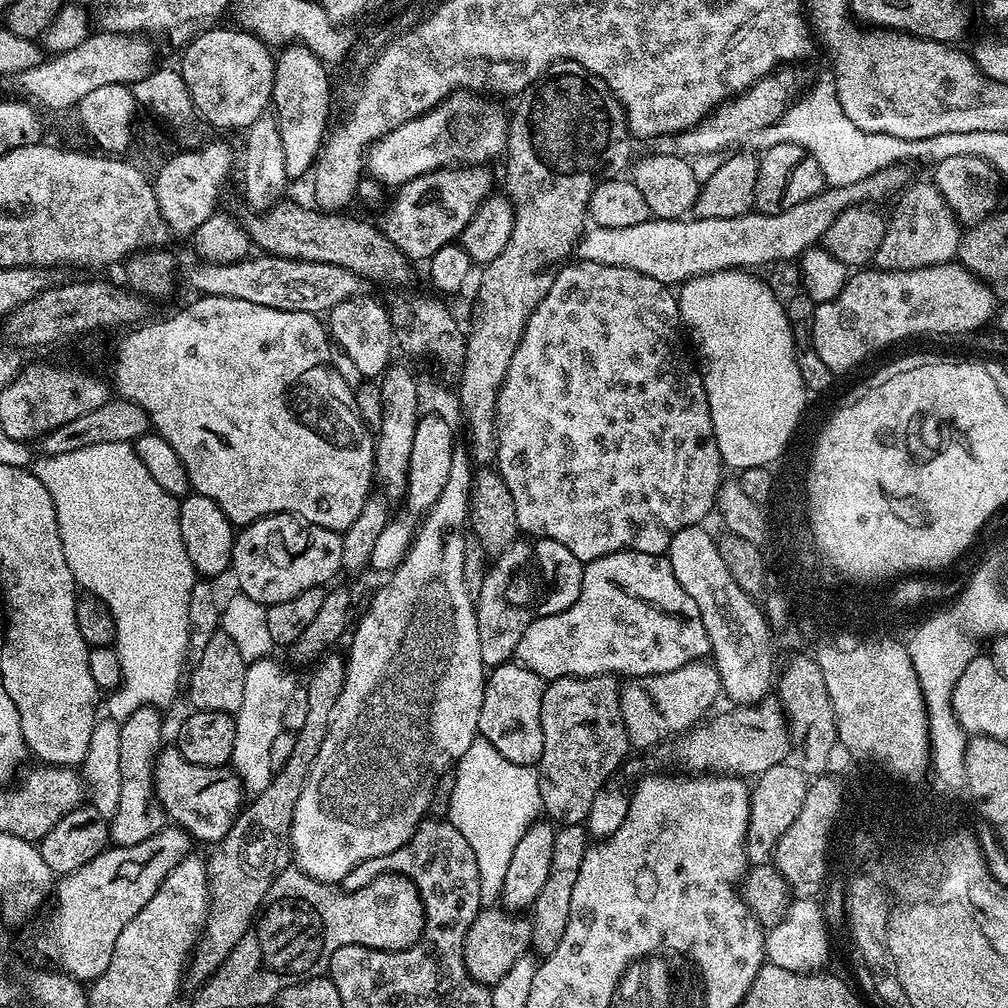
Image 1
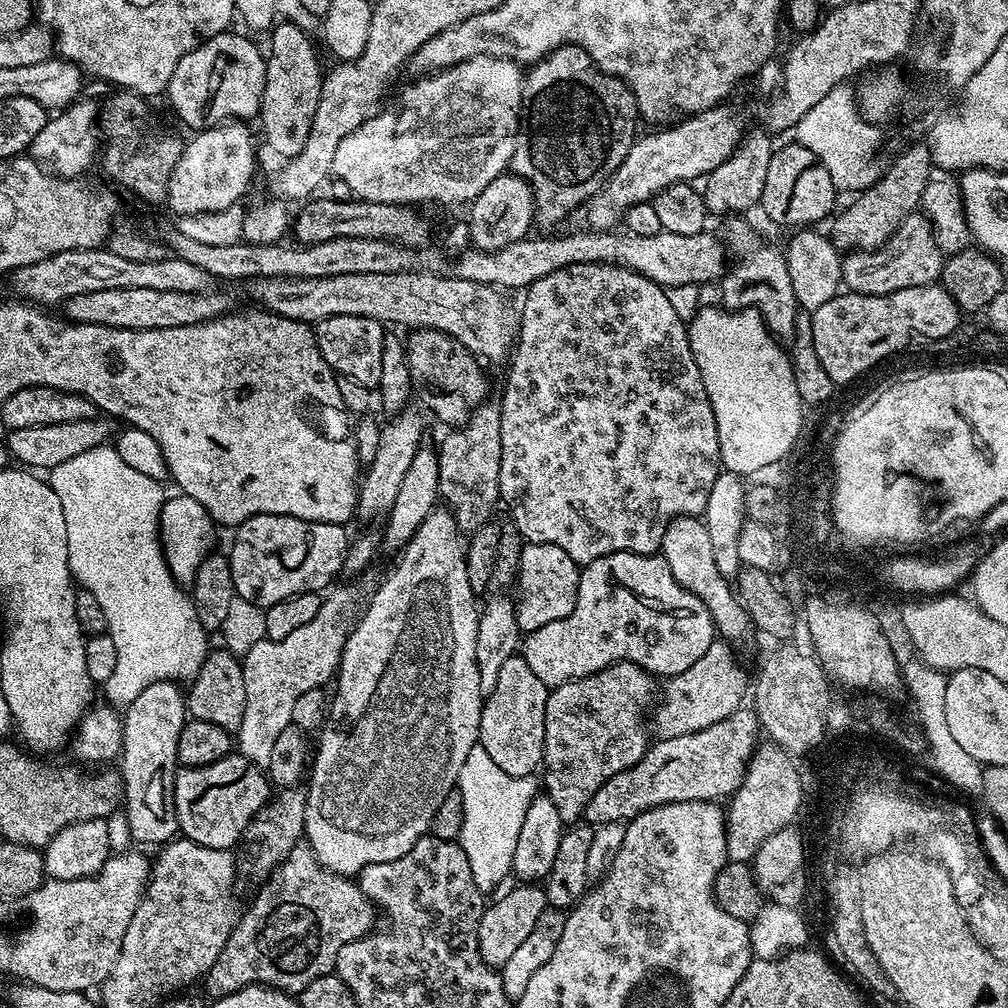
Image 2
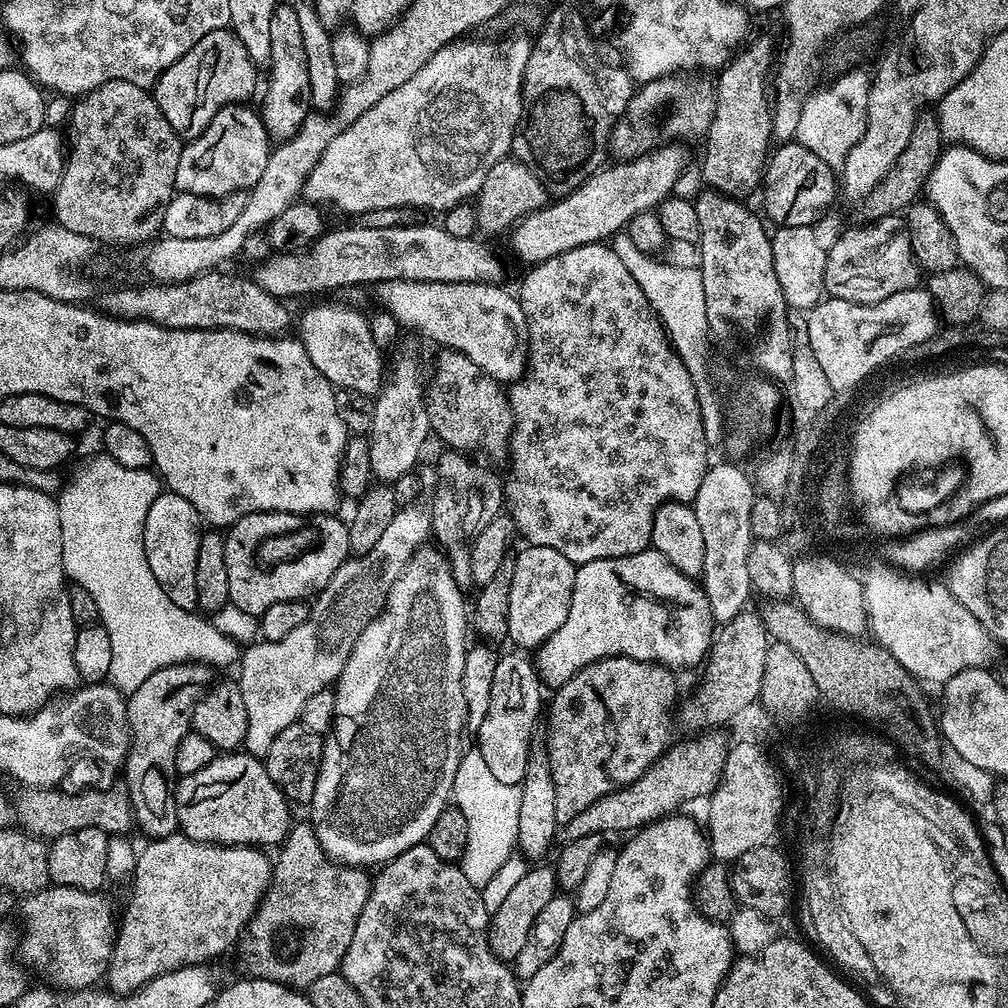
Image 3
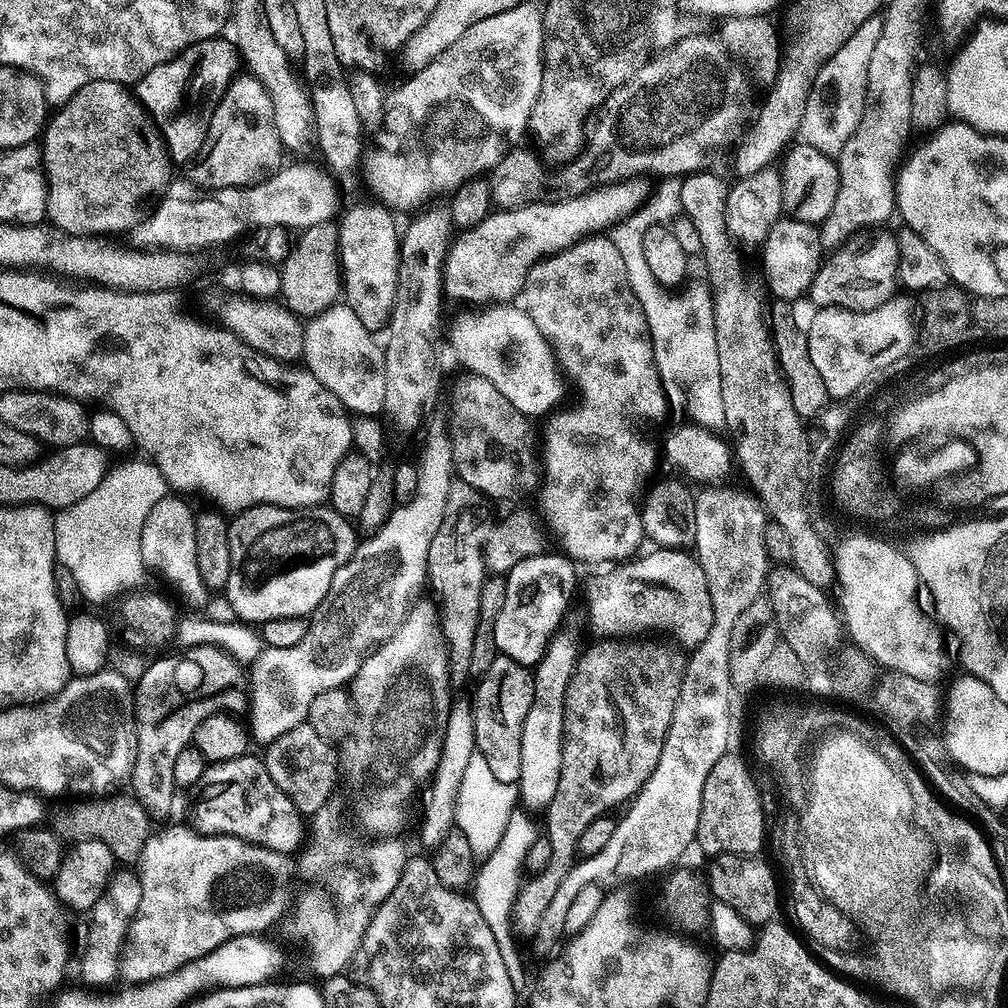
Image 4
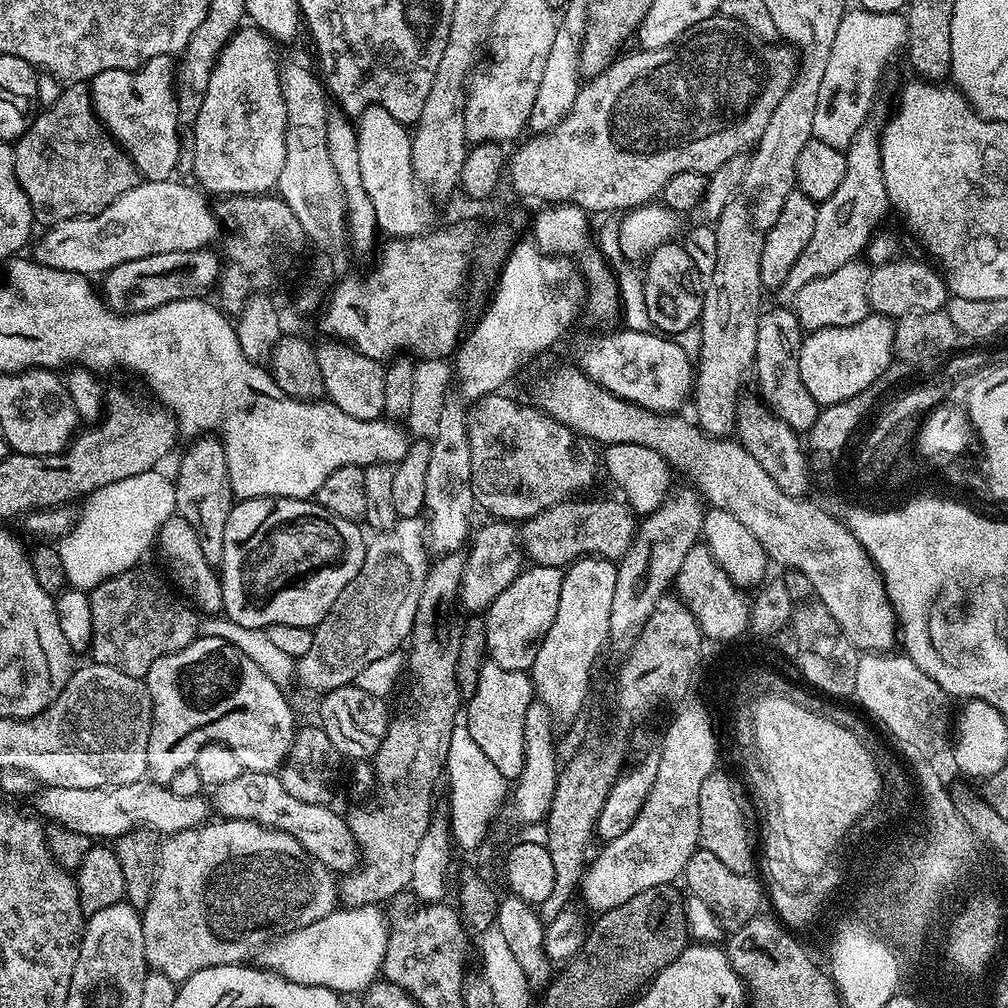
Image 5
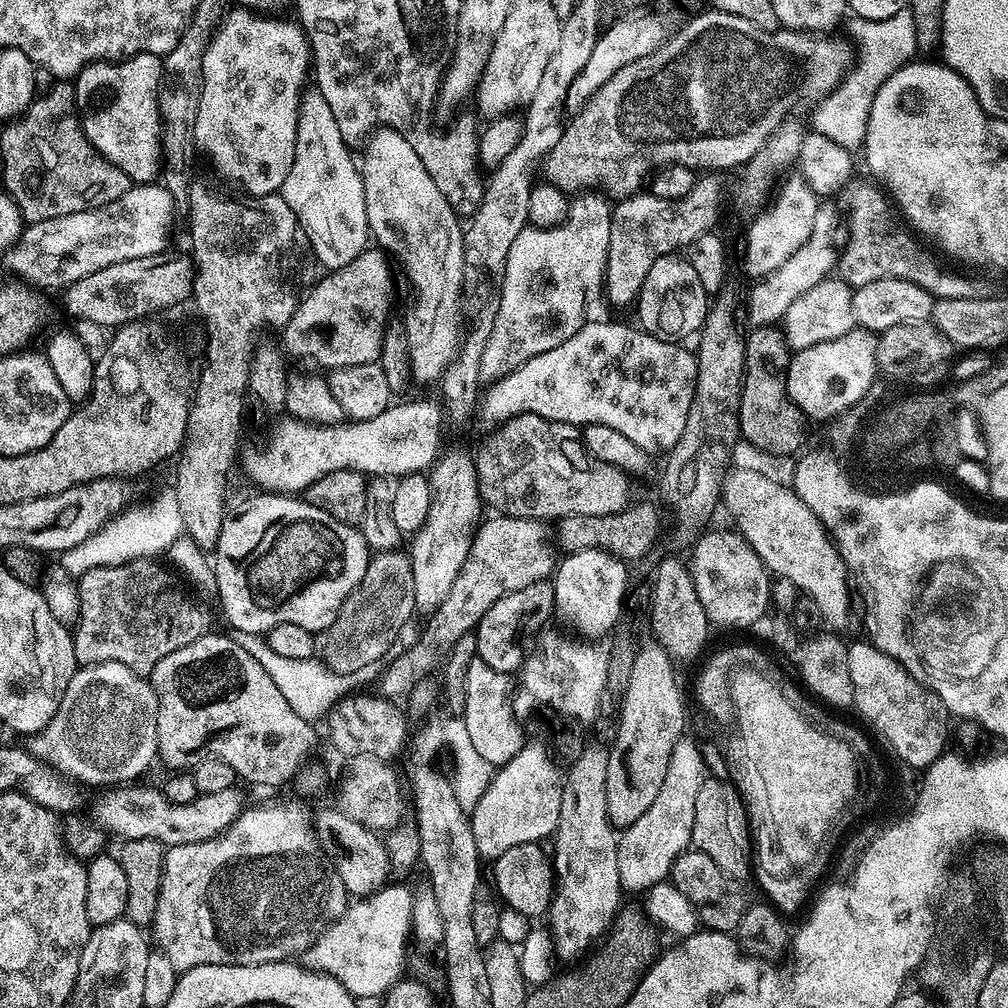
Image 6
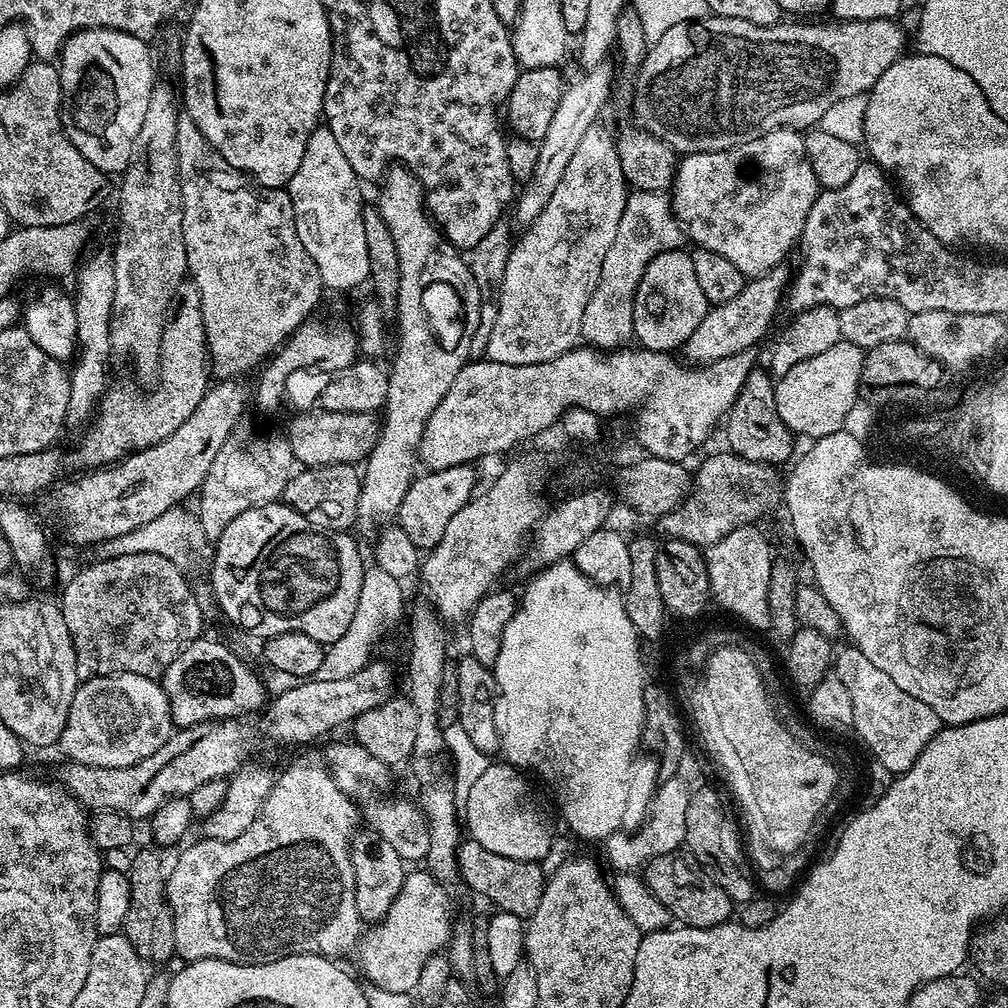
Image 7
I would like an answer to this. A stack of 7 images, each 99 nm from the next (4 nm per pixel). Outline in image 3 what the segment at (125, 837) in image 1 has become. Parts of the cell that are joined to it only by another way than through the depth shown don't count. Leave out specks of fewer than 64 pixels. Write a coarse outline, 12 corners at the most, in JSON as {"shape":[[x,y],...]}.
{"shape":[[166,666],[127,697],[122,765],[145,837],[177,831],[174,750],[213,687]]}

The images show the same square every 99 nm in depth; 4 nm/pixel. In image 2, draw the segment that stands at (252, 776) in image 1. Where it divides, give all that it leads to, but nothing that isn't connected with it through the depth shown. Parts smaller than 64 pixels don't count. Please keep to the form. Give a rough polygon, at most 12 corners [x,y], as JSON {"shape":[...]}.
{"shape":[[341,583],[318,614],[242,658],[239,755],[267,769],[294,702],[337,675],[374,584]]}

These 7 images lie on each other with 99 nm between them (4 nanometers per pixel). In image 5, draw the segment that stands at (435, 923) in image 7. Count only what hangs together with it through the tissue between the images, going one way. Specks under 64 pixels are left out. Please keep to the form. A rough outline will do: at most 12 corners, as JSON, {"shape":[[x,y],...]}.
{"shape":[[380,904],[337,910],[260,949],[290,982],[362,994],[388,945]]}

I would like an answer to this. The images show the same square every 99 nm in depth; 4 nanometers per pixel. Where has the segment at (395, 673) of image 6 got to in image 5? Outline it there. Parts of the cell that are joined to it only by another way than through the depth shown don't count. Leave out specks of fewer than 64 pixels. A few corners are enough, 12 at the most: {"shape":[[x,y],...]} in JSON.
{"shape":[[515,523],[475,529],[458,604],[487,610],[526,560]]}

